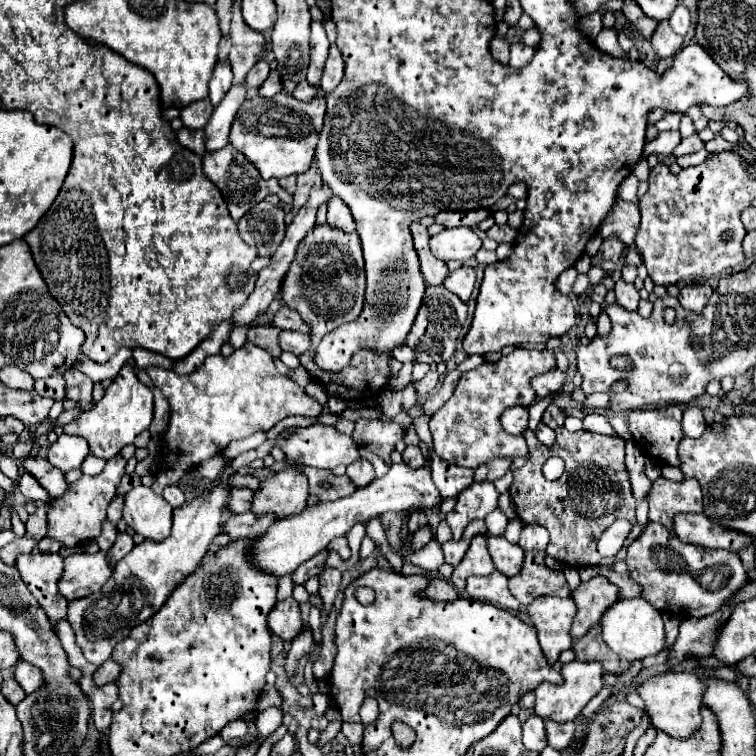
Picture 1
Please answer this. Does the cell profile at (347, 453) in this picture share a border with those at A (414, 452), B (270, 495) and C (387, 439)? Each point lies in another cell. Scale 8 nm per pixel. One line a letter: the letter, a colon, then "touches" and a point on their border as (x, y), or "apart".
A: apart
B: touches (294, 461)
C: touches (354, 441)

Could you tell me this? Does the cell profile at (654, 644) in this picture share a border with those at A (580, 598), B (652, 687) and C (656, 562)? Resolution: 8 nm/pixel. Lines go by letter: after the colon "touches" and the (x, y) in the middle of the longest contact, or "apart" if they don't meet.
A: touches (607, 608)
B: apart
C: touches (651, 603)

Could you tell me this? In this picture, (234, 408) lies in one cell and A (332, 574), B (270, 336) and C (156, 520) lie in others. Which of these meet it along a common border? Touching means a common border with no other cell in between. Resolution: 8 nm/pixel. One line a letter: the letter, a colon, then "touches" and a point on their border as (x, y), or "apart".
A: apart
B: touches (262, 348)
C: touches (153, 492)

